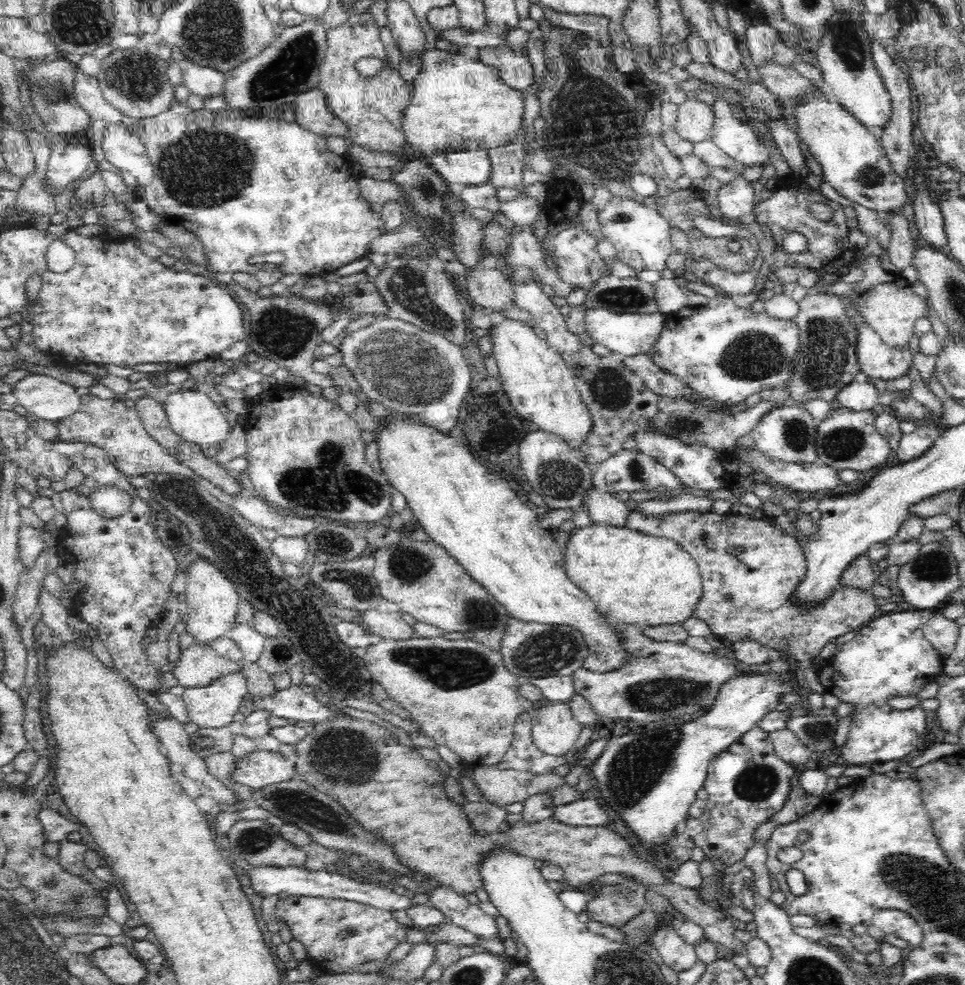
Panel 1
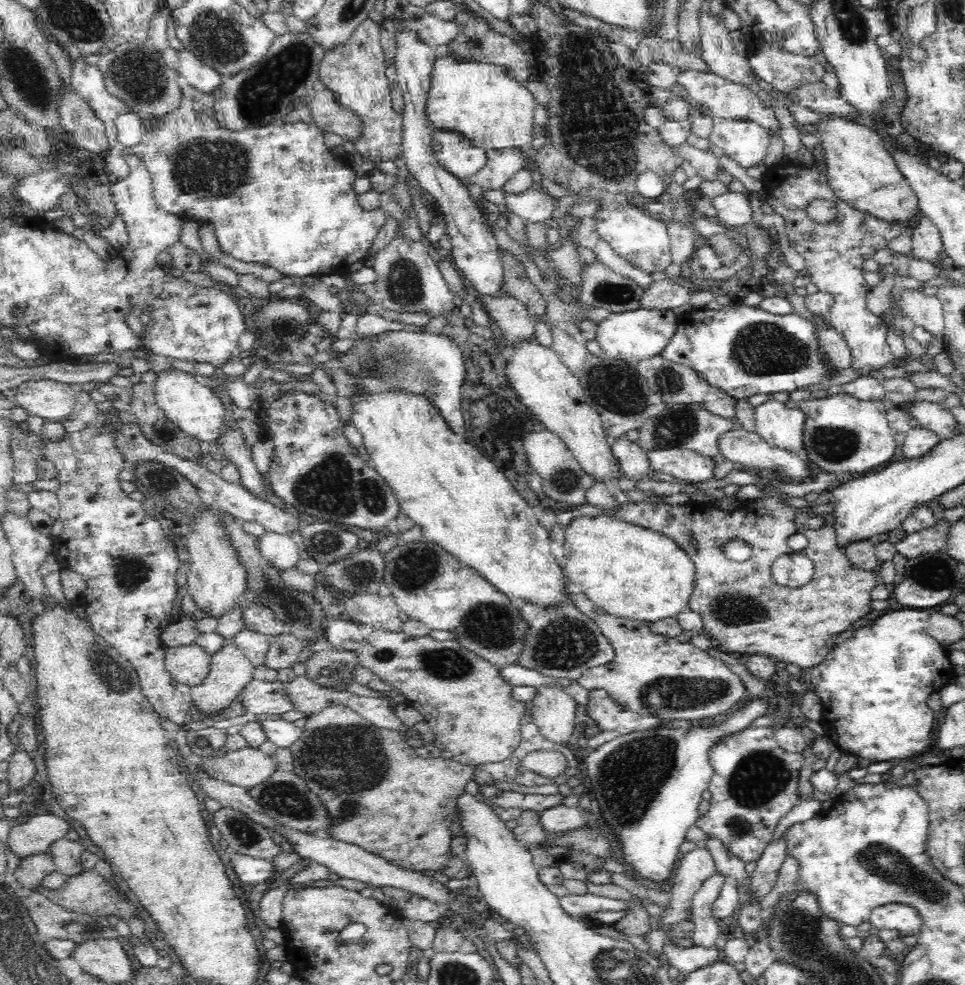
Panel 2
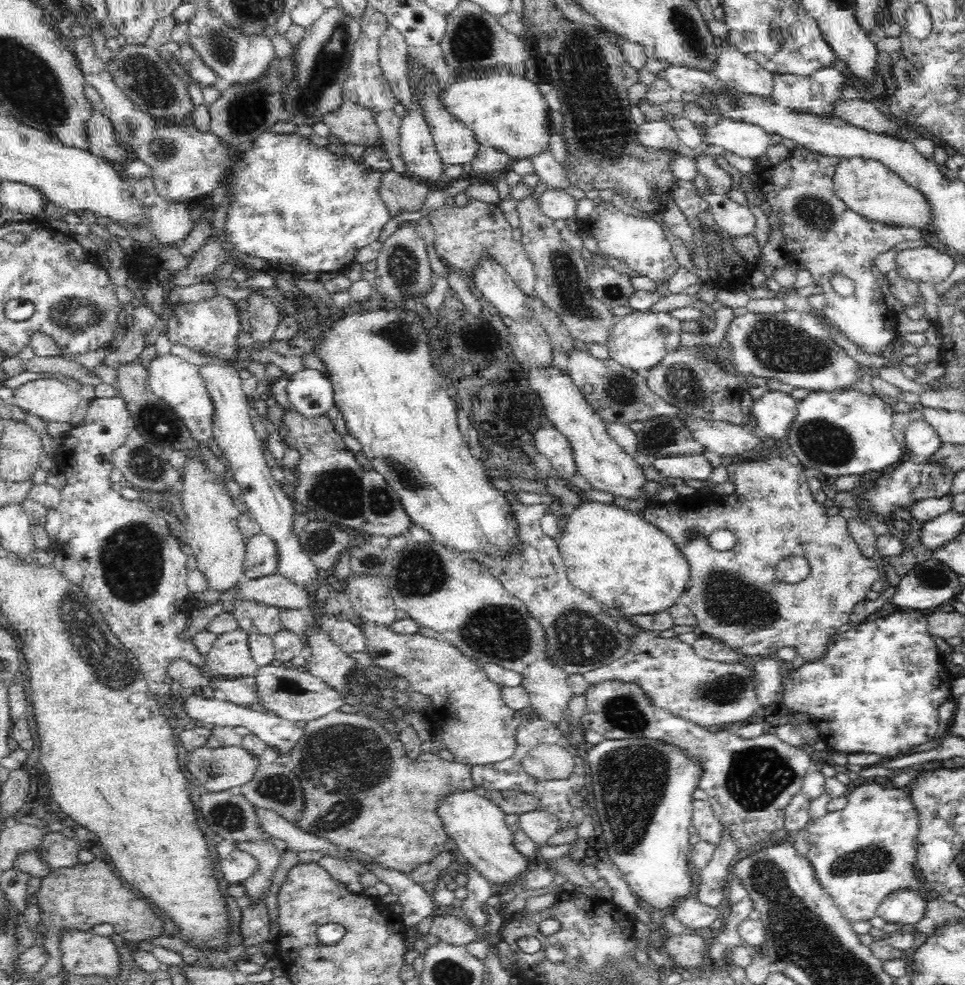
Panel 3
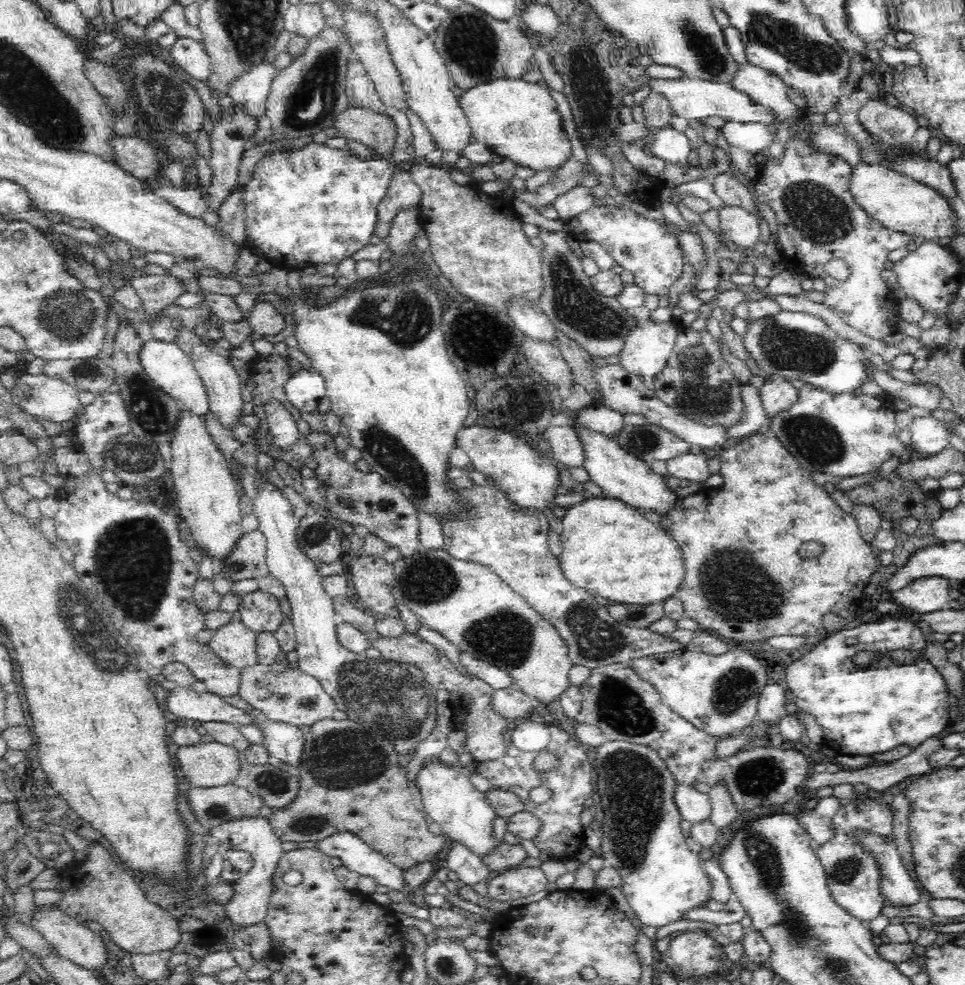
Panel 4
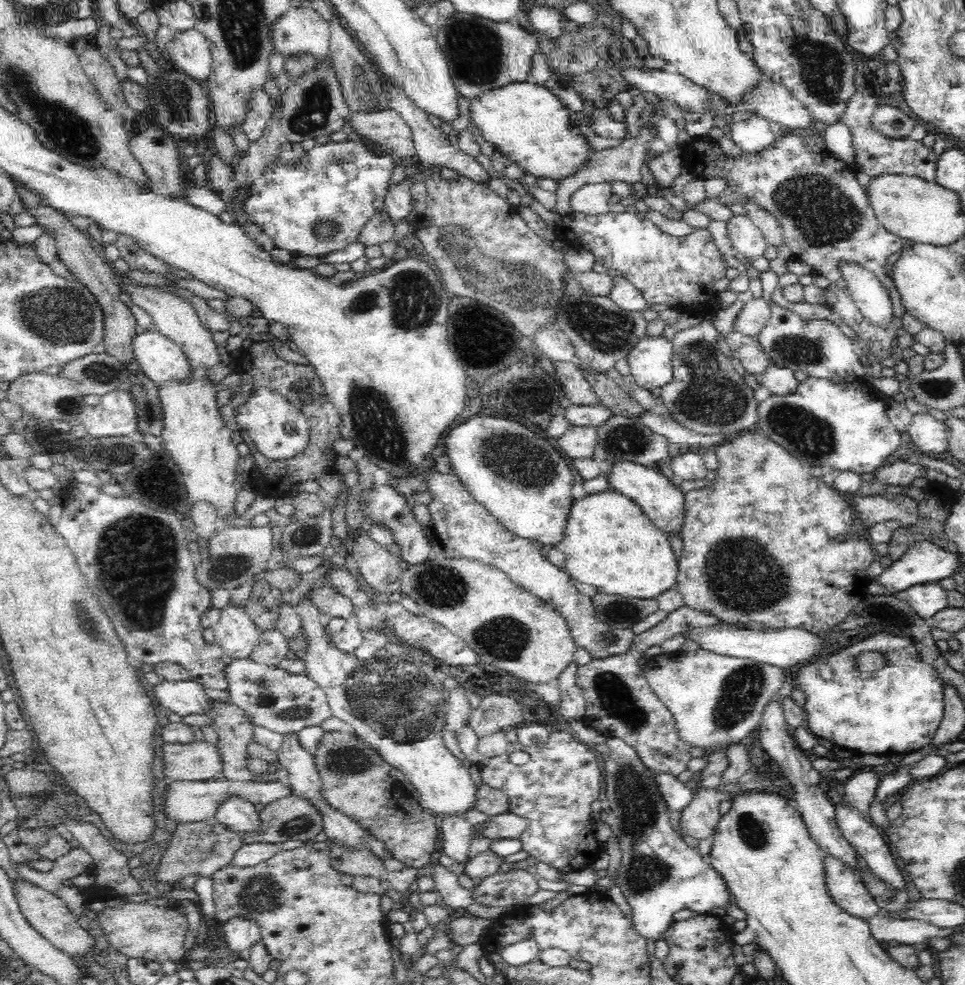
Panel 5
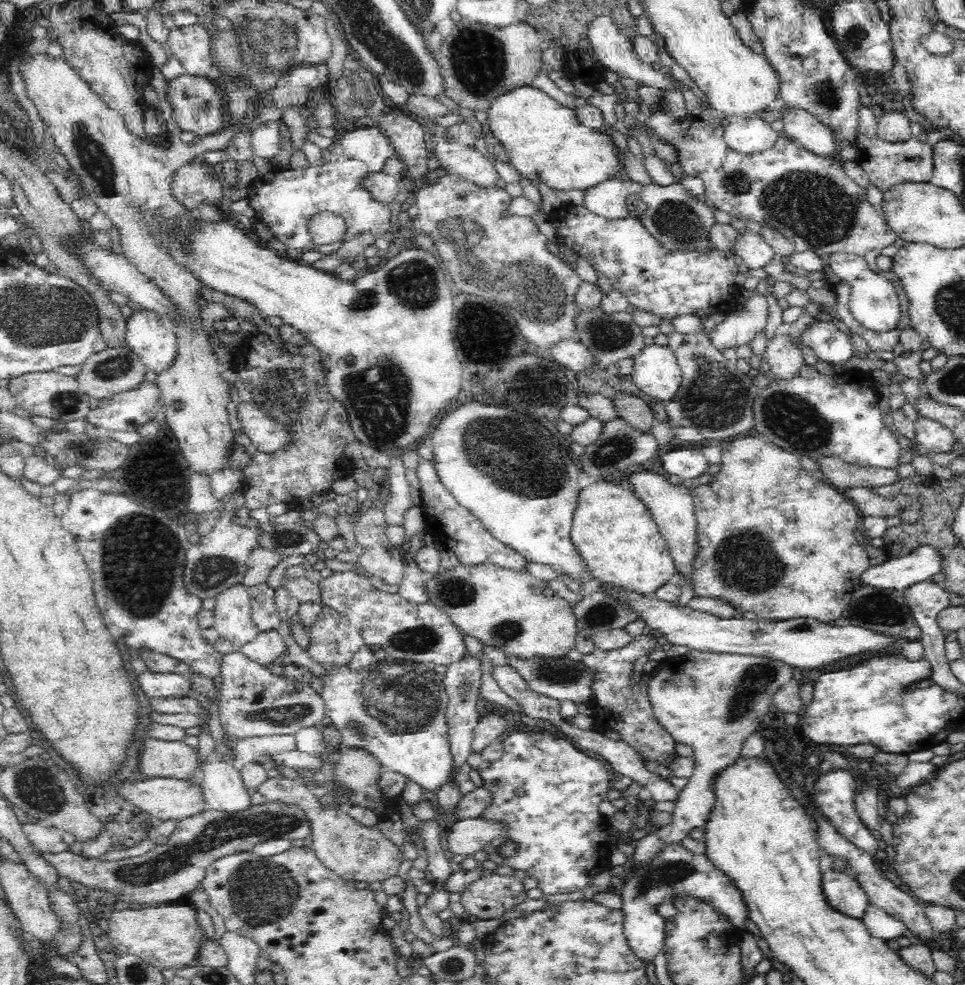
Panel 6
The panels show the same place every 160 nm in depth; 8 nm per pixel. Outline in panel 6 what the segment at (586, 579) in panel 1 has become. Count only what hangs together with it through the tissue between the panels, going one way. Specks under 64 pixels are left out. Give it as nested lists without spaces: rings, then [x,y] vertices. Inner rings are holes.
[[[601,480],[581,490],[574,509],[570,540],[578,551],[583,569],[599,584],[609,585],[627,594],[647,596],[653,595],[656,590],[676,579],[677,570],[673,557],[666,549],[666,543],[648,509],[632,491],[614,482]]]

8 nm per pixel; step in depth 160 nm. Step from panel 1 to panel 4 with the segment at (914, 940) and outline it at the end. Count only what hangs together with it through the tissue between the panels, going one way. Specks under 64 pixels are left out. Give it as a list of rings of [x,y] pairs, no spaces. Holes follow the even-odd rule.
[[[858,833],[858,839],[868,851],[872,851],[882,867],[881,893],[884,900],[894,908],[910,908],[920,902],[920,888],[910,876],[896,845],[884,842],[869,833]]]

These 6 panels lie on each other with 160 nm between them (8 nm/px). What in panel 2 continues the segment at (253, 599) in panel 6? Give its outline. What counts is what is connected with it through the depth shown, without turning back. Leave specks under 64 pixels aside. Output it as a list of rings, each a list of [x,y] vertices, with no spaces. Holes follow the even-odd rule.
[[[258,602],[250,604],[242,614],[244,615],[245,628],[256,631],[258,634],[272,637],[291,632],[290,625],[284,624],[272,610]]]

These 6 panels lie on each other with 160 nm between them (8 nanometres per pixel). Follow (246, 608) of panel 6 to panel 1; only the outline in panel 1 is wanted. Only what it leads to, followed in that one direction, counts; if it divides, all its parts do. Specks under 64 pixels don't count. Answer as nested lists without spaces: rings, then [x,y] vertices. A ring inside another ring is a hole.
[[[242,672],[218,678],[210,686],[186,689],[182,700],[186,704],[188,724],[198,728],[229,726],[246,696],[247,679]]]

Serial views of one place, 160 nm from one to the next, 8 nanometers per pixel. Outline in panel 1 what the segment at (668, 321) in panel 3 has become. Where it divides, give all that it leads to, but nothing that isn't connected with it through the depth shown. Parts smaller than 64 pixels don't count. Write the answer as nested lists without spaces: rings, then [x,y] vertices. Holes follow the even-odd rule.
[[[606,308],[584,310],[584,334],[596,344],[606,346],[612,352],[624,356],[644,354],[658,338],[665,323],[665,314],[622,314]]]

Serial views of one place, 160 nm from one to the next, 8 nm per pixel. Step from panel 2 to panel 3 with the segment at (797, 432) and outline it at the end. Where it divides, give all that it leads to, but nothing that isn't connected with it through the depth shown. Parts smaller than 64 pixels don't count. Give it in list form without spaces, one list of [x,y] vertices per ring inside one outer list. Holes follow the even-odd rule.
[[[767,390],[753,401],[757,431],[778,442],[788,442],[792,422],[798,417],[797,401],[781,391]]]

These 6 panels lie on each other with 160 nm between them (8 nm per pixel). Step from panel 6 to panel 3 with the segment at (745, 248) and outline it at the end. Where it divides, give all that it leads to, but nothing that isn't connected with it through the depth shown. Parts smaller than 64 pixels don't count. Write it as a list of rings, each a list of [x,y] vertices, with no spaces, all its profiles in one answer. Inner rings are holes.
[[[697,188],[696,191],[710,203],[716,224],[730,236],[746,236],[755,229],[755,217],[744,204],[735,202],[727,194],[714,194]]]

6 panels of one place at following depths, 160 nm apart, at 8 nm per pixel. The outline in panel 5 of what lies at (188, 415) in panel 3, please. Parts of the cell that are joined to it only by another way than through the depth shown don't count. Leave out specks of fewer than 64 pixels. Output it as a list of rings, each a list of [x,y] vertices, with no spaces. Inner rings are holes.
[[[154,329],[141,330],[132,346],[135,361],[150,381],[159,386],[170,382],[190,384],[195,371],[183,350],[173,340]]]

